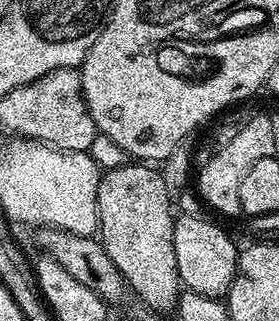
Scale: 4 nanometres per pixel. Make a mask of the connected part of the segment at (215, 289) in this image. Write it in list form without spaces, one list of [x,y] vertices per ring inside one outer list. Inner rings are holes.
[[[179,214],[174,220],[174,240],[176,241],[176,265],[182,278],[185,290],[195,291],[209,299],[217,299],[225,296],[229,291],[234,274],[238,268],[239,244],[234,244],[234,239],[218,223],[210,219],[201,219],[198,215]]]

